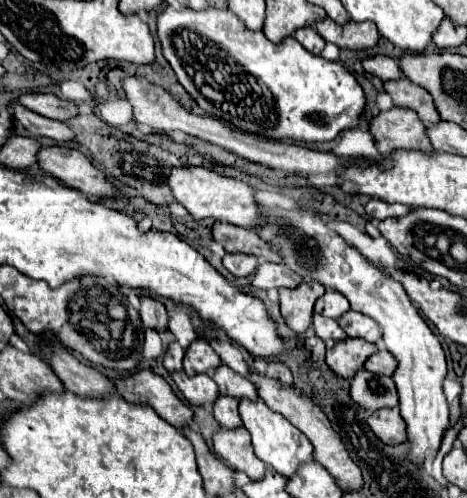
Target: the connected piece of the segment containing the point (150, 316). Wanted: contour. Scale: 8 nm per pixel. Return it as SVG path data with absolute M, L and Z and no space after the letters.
M140 296L140 318L142 318L142 324L148 328L166 330L168 312L164 304L152 296Z

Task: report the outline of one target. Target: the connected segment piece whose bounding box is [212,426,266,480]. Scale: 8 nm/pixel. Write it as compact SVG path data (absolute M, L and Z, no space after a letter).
M242 426L236 430L220 428L212 436L214 452L218 458L222 458L226 464L230 464L234 470L242 470L250 476L250 480L260 480L266 472L266 464L254 454L250 444L250 434Z

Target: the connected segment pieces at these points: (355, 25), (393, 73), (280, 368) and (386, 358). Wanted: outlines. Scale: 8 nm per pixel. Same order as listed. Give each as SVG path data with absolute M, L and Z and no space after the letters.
M330 18L316 22L316 32L326 40L340 48L360 50L372 48L378 42L378 28L372 22L354 22L350 24L336 24Z
M382 54L362 58L362 66L364 66L366 72L370 72L372 76L378 76L380 80L398 80L398 78L402 78L398 62L388 58L388 56L382 56Z
M270 360L268 366L266 366L266 376L278 378L278 380L284 382L284 384L292 384L292 372L290 372L290 368L288 368L284 362Z
M380 350L380 352L372 354L372 356L366 360L364 368L370 370L370 372L376 372L376 374L392 376L394 370L396 370L396 358L394 358L388 350Z

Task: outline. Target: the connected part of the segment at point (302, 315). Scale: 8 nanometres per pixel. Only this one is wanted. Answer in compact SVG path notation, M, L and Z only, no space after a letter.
M316 280L302 282L298 288L288 290L280 288L280 314L286 320L288 328L296 334L302 334L312 324L312 308L314 302L324 294L324 286Z

